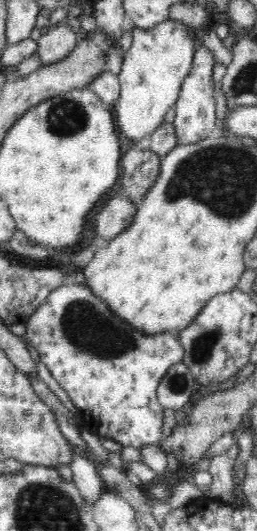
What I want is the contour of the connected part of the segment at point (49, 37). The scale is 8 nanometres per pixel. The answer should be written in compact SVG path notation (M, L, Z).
M60 22L49 26L37 41L37 53L43 65L63 59L76 44L76 34L66 24Z

